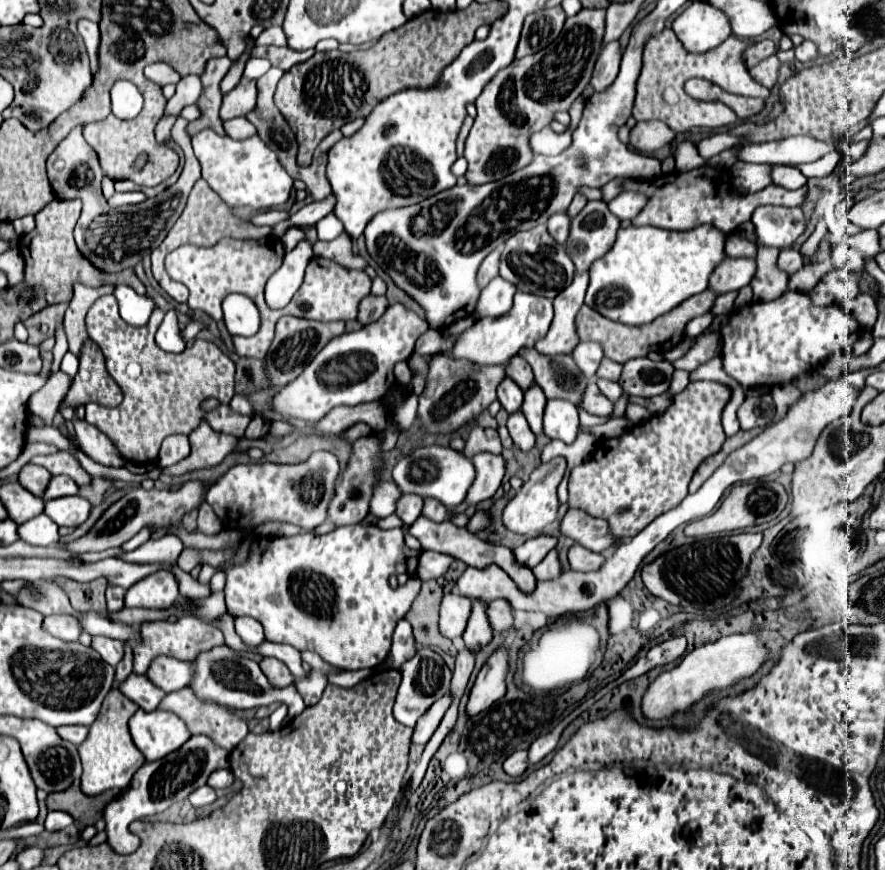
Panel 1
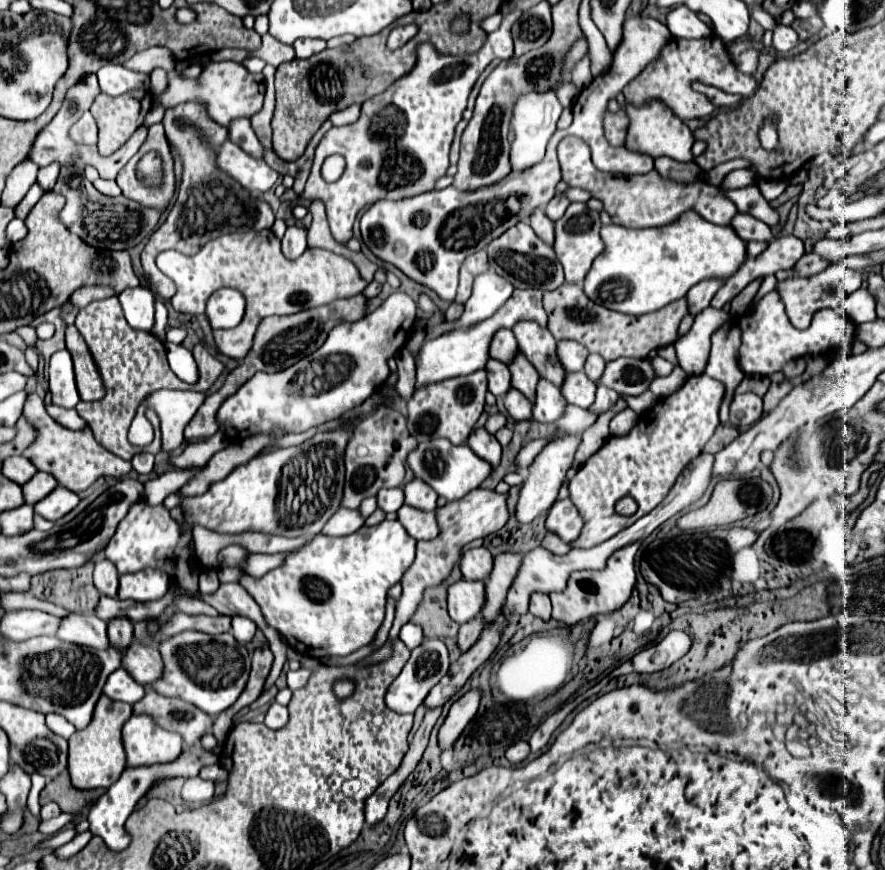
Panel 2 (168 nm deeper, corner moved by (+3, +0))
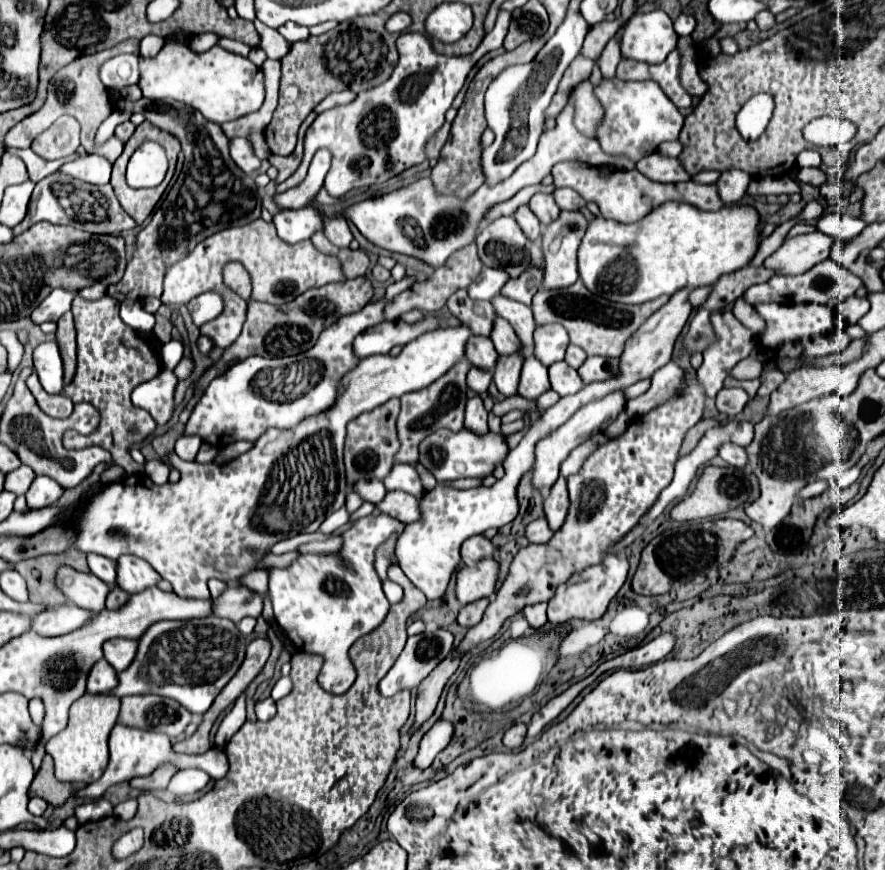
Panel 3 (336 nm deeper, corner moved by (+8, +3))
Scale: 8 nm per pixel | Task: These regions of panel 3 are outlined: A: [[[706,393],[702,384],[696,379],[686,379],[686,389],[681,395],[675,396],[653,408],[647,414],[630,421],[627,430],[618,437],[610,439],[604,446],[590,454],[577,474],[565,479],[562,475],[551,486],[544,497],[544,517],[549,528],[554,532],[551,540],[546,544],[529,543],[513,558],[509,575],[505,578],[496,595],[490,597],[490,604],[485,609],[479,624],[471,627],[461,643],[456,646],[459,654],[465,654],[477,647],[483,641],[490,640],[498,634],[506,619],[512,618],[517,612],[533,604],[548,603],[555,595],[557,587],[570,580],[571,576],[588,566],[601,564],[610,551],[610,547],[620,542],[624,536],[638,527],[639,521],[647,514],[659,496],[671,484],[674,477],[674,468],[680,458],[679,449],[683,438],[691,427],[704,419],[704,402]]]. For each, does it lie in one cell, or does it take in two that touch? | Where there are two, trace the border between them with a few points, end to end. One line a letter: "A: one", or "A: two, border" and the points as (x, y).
A: two, border (566, 479), (568, 509), (562, 526), (554, 532)

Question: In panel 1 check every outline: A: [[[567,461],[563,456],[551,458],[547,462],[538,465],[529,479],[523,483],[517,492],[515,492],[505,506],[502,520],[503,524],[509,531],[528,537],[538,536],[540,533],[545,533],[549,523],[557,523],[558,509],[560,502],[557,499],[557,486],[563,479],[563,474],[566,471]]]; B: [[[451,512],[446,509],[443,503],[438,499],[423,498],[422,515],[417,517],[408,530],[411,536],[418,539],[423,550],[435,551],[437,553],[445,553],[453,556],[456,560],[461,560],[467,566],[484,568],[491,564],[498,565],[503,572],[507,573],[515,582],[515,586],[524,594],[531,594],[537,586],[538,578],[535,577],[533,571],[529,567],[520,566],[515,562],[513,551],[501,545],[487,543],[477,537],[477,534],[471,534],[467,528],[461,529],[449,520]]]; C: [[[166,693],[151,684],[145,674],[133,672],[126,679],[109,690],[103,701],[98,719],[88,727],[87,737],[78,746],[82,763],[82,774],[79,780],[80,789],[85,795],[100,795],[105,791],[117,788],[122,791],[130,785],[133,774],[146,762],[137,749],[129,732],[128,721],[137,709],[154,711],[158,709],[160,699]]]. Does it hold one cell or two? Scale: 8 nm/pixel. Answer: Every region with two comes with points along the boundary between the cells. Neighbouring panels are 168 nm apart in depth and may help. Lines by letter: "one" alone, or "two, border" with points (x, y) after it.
A: one
B: two, border (422, 514), (436, 521), (448, 519)
C: two, border (115, 686), (127, 697), (140, 708)

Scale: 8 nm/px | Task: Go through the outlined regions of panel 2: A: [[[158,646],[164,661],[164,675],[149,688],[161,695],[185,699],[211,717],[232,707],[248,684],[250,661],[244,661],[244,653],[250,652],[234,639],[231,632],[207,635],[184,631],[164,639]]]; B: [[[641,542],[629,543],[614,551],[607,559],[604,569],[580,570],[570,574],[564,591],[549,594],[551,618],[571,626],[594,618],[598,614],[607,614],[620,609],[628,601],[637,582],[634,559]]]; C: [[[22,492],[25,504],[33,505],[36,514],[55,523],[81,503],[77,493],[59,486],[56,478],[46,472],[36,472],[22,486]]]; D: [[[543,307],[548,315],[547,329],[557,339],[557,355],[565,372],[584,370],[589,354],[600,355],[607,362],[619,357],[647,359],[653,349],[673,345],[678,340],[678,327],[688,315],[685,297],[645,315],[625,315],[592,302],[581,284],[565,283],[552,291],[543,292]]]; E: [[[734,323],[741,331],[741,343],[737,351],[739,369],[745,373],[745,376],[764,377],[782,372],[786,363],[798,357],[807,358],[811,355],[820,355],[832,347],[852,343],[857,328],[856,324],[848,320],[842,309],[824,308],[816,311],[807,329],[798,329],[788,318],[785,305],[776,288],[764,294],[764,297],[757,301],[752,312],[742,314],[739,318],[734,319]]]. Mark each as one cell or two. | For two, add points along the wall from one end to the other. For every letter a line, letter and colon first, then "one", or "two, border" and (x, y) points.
A: one
B: one
C: two, border (59, 486), (56, 486), (33, 505)
D: two, border (557, 341), (563, 339), (575, 340), (589, 353)
E: one

